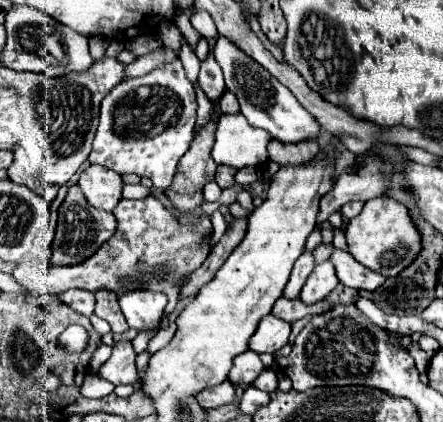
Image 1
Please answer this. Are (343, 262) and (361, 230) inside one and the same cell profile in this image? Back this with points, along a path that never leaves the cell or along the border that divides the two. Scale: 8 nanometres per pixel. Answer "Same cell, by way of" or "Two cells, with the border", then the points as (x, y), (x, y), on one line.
Two cells, with the border (349, 252), (356, 262), (360, 262), (366, 268), (379, 272), (387, 278)

